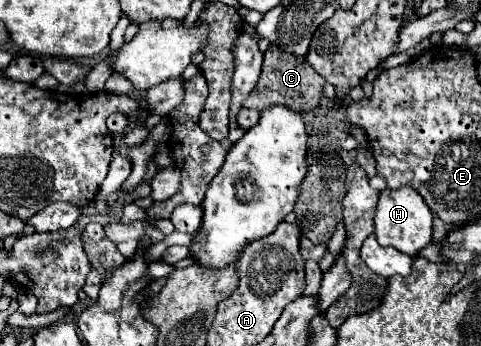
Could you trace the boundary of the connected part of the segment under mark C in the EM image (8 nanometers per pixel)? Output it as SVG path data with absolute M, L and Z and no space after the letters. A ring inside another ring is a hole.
M270 46L264 52L264 64L262 64L262 74L260 80L250 92L250 96L242 102L242 108L254 108L254 110L264 110L270 106L288 106L296 112L310 112L320 106L320 90L326 84L326 80L314 72L314 68L302 58L302 56L292 56L286 52L280 52L276 46Z

